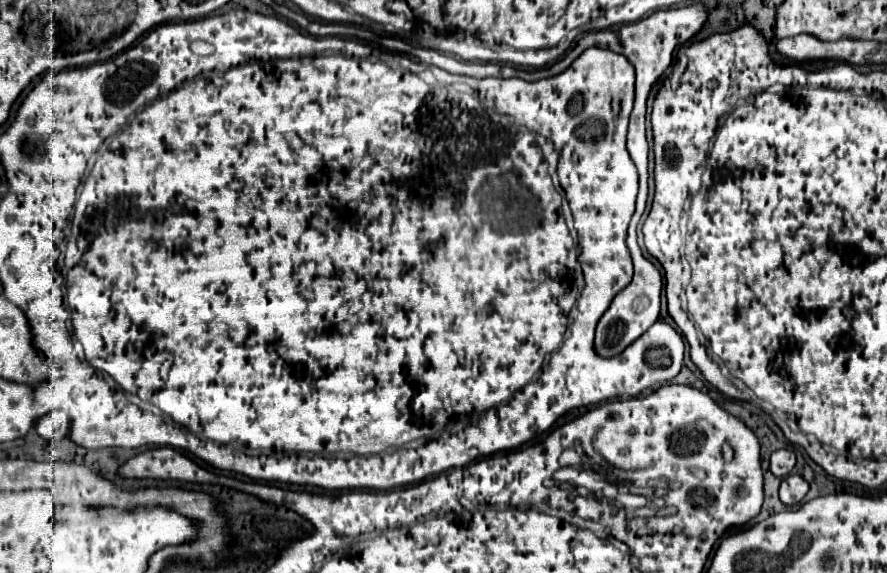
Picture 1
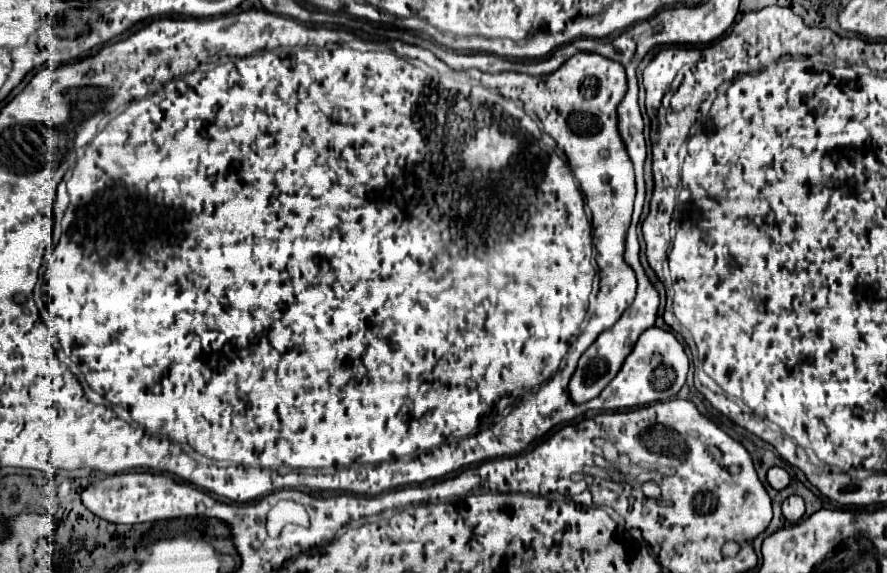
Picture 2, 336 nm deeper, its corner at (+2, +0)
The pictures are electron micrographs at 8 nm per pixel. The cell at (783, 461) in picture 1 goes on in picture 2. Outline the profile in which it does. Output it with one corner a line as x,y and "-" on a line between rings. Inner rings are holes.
770,468
766,480
774,490
784,490
788,486
788,472
782,468

